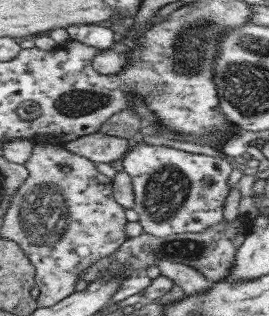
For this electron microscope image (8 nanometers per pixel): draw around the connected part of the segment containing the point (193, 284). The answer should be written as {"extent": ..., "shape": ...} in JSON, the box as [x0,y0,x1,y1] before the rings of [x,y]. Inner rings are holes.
{"extent":[158,259,217,297],"shape":[[[158,259],[161,274],[173,280],[185,293],[185,297],[208,294],[217,285],[214,281],[209,281],[202,272],[183,263],[174,263],[166,259]]]}

